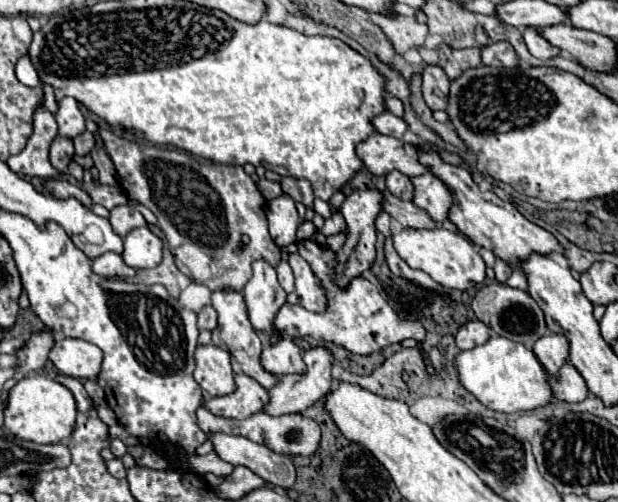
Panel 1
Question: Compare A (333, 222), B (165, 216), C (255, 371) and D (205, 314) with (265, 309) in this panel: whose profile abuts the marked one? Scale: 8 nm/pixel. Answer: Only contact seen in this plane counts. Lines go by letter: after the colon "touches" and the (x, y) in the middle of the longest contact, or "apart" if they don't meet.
A: apart
B: touches (251, 269)
C: touches (249, 318)
D: apart

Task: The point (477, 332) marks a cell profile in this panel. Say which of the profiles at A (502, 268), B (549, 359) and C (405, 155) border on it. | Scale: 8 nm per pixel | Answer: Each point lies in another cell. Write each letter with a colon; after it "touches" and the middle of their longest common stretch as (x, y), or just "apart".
A: apart
B: apart
C: apart

